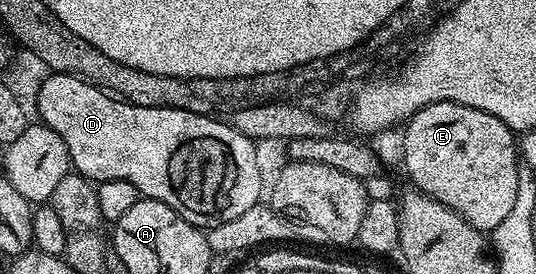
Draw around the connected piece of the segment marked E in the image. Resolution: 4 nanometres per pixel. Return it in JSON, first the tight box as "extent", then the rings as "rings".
{"extent":[403,102,519,234],"rings":[[[435,102],[431,106],[427,106],[415,113],[404,125],[403,131],[405,131],[405,172],[409,175],[410,182],[413,183],[410,185],[416,191],[435,198],[435,202],[443,202],[443,206],[455,210],[455,214],[459,214],[468,224],[475,226],[479,231],[486,234],[492,233],[493,228],[499,226],[499,222],[503,222],[503,218],[507,218],[507,214],[511,211],[511,206],[515,206],[519,144],[515,139],[515,133],[499,118],[495,118],[495,114],[483,114],[483,110],[475,110],[475,106],[459,106],[455,102]]]}

